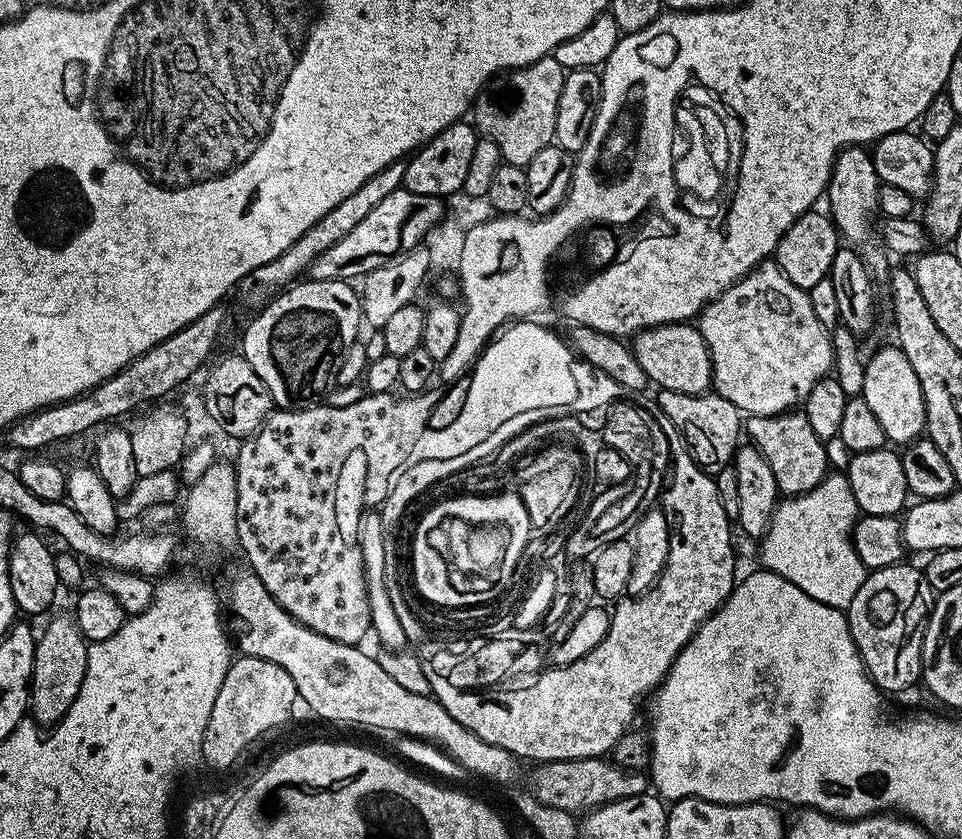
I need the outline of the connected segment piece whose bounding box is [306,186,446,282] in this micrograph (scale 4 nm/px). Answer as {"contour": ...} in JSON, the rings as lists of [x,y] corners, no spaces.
{"contour":[[[403,186],[394,190],[394,194],[387,196],[381,204],[374,206],[346,238],[334,242],[326,254],[314,258],[308,267],[306,276],[310,280],[346,280],[355,281],[363,278],[367,272],[381,268],[385,258],[399,258],[405,252],[421,247],[425,243],[425,236],[445,216],[446,204],[438,196],[419,196],[407,192]]]}

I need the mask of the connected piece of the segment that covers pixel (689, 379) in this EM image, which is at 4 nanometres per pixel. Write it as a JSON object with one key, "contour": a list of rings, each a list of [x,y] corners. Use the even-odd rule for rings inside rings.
{"contour":[[[681,322],[644,328],[631,337],[630,347],[638,362],[642,362],[642,370],[646,370],[649,381],[656,384],[657,389],[702,396],[712,388],[712,351],[706,346],[699,327]]]}

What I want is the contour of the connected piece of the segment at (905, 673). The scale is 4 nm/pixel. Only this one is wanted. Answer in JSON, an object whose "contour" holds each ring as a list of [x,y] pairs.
{"contour":[[[908,562],[869,571],[862,582],[862,590],[854,594],[854,602],[850,602],[846,609],[848,629],[860,652],[864,669],[881,693],[904,692],[921,683],[924,671],[924,630],[933,603],[934,593],[926,582],[923,571],[919,567],[911,568]]]}

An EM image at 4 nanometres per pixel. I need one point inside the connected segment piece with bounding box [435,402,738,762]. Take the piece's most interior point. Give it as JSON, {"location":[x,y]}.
{"location":[582,709]}

